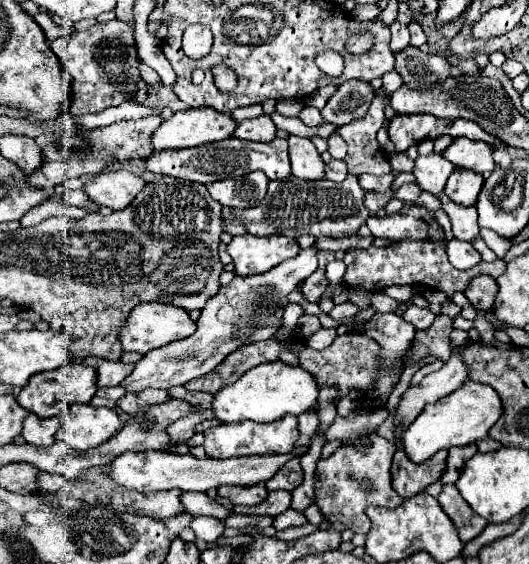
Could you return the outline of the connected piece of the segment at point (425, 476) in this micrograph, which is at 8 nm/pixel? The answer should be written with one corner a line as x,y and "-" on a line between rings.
397,447
393,455
391,475
393,475
393,489
403,497
409,499
421,491
425,491
427,485
439,481
443,469
445,469
447,451
437,451
427,463
413,463
403,447

